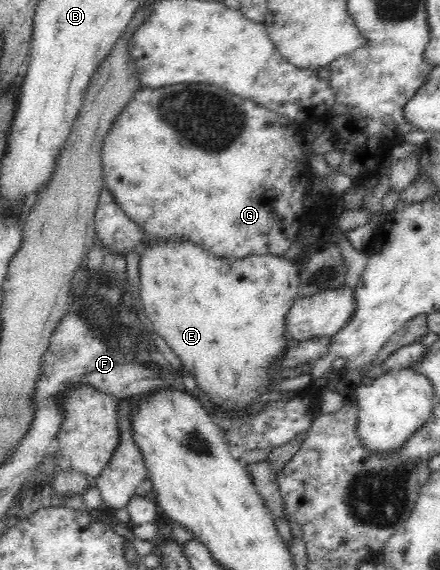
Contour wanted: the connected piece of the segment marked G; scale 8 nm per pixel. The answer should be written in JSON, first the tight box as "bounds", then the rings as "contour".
{"bounds":[101,83,315,259],"contour":[[[179,83],[179,85],[169,85],[169,87],[157,89],[141,87],[131,95],[131,101],[115,117],[103,139],[101,166],[104,187],[112,193],[116,199],[115,202],[119,204],[127,217],[137,224],[148,237],[154,237],[154,239],[179,237],[181,240],[193,241],[217,257],[241,259],[247,255],[283,256],[289,246],[295,242],[298,231],[304,223],[304,199],[308,196],[308,187],[312,185],[312,177],[315,175],[310,171],[309,166],[304,164],[301,146],[295,140],[295,133],[300,131],[301,126],[300,122],[287,119],[284,115],[261,107],[258,103],[251,103],[247,99],[231,95],[213,85]]]}

